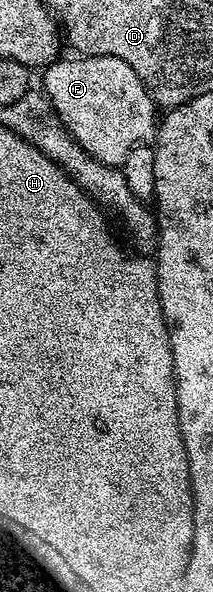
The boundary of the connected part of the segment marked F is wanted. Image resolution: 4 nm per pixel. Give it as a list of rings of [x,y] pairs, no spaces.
[[[80,56],[76,60],[57,59],[56,63],[43,69],[44,85],[42,91],[48,97],[58,118],[64,123],[64,129],[98,162],[120,168],[123,160],[139,144],[155,141],[158,127],[158,106],[152,100],[144,80],[134,74],[134,70],[122,58],[113,56]]]

